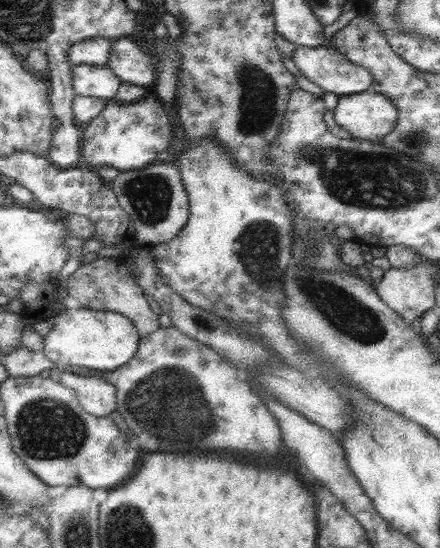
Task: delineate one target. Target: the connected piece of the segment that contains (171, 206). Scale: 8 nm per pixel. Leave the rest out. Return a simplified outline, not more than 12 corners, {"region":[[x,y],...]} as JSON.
{"region":[[173,158],[104,181],[135,244],[178,235],[189,200]]}

